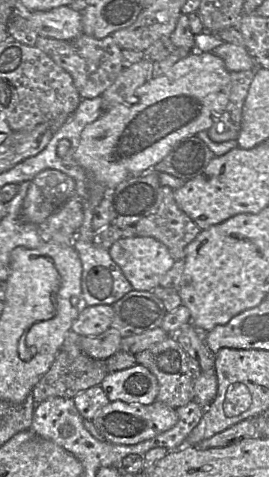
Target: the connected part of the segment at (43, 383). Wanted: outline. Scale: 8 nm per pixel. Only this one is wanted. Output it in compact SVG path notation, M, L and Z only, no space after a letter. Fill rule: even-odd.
M70 336L64 342L64 349L60 350L49 370L40 378L32 389L36 404L50 397L74 398L78 393L100 385L108 373L105 360L93 359L87 356L80 345L70 341Z

